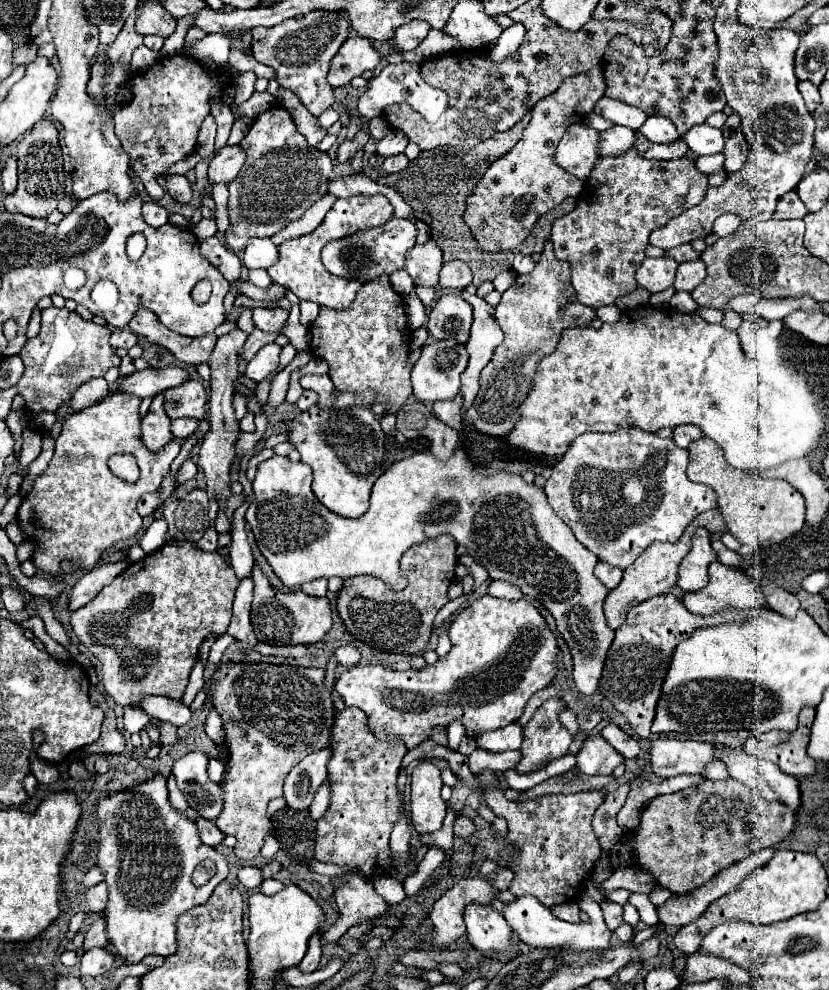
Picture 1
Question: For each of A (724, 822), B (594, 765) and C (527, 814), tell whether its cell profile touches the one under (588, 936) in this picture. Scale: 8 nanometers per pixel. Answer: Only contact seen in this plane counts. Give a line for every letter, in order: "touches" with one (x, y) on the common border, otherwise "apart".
A: apart
B: apart
C: touches (535, 897)

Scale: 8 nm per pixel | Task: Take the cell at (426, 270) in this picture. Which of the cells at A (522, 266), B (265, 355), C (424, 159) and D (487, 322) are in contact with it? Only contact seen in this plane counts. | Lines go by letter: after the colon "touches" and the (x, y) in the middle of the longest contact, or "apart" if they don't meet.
A: apart
B: apart
C: touches (439, 247)
D: apart

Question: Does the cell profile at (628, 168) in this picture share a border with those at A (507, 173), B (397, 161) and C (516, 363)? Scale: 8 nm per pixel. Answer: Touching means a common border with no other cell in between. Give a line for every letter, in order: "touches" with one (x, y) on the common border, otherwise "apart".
A: touches (583, 190)
B: apart
C: touches (569, 276)

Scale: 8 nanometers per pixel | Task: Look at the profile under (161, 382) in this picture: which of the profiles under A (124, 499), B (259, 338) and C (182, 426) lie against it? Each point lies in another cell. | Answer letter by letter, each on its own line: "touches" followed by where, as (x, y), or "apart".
A: touches (126, 393)
B: apart
C: apart

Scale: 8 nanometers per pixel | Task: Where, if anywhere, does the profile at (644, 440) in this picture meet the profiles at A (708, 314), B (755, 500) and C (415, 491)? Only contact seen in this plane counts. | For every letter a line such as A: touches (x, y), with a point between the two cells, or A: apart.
A: apart
B: touches (699, 482)
C: touches (568, 526)

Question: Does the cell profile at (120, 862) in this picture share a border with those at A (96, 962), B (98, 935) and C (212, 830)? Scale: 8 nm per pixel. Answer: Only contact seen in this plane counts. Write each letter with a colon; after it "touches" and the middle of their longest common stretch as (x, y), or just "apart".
A: touches (114, 953)
B: touches (106, 931)
C: touches (200, 837)

